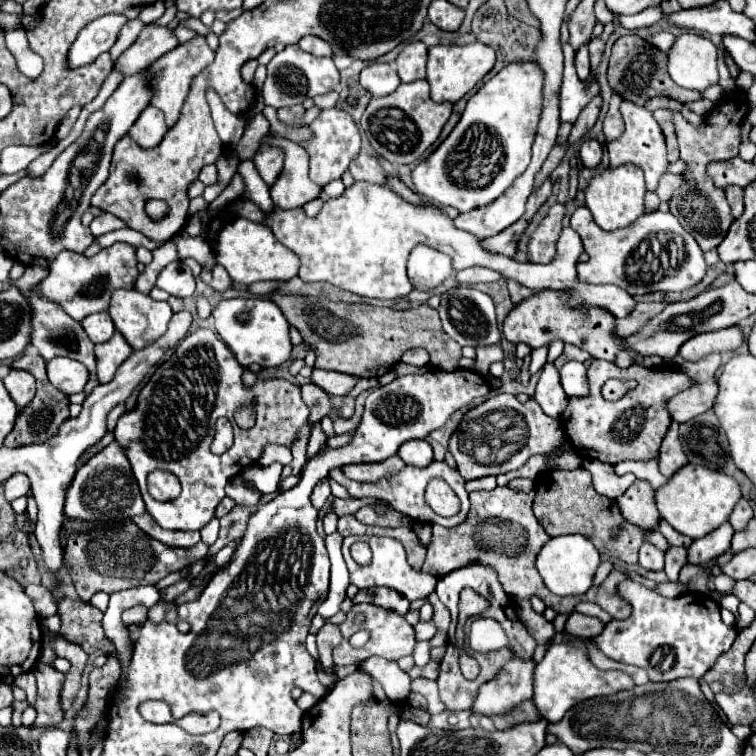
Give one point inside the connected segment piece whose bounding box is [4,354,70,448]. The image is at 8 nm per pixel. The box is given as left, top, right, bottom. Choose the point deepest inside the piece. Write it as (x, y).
(40, 421)

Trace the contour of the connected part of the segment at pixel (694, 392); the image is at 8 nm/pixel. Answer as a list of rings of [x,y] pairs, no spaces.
[[[710,354],[698,362],[686,362],[680,356],[664,362],[696,380],[696,384],[688,392],[680,392],[668,402],[668,412],[676,422],[688,422],[714,406],[714,398],[718,394],[716,370],[722,364],[720,354]]]

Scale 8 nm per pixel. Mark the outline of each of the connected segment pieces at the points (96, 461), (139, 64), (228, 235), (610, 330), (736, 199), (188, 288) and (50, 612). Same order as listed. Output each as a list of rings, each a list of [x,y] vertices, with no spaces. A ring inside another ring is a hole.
[[[112,440],[104,450],[92,456],[74,474],[64,504],[64,514],[72,520],[82,522],[100,522],[104,520],[106,512],[112,512],[112,520],[128,520],[146,512],[144,500],[136,486],[136,478],[132,478],[132,466],[128,462],[128,456],[124,454],[124,446],[120,446],[116,440]],[[128,512],[132,512],[132,516]]]
[[[144,26],[138,40],[118,56],[114,70],[118,70],[124,78],[132,76],[156,62],[156,58],[162,58],[168,50],[176,48],[178,40],[172,36],[170,28],[160,26]]]
[[[234,218],[220,230],[214,252],[218,264],[222,264],[228,270],[232,282],[240,286],[250,286],[260,280],[290,280],[298,274],[300,266],[296,254],[280,244],[268,226],[246,218]]]
[[[540,290],[540,294],[524,298],[510,310],[504,320],[502,334],[508,342],[524,342],[530,348],[548,346],[554,340],[562,340],[564,344],[572,344],[586,350],[592,358],[614,362],[616,354],[620,352],[620,342],[624,340],[616,334],[614,326],[616,318],[608,314],[608,310],[600,310],[596,306],[584,310],[570,310],[570,306],[564,306],[564,294],[556,294],[554,290]]]
[[[728,186],[726,198],[728,198],[728,204],[732,208],[732,216],[740,218],[740,214],[744,212],[744,190],[740,186]]]
[[[182,262],[168,264],[160,272],[156,286],[162,288],[162,290],[166,290],[170,296],[176,296],[176,298],[188,298],[196,290],[194,276],[192,276],[190,268],[186,264],[182,264]]]
[[[28,584],[24,588],[24,592],[30,596],[30,600],[34,602],[36,612],[46,618],[46,616],[54,616],[58,614],[58,602],[52,598],[52,592],[40,584]]]

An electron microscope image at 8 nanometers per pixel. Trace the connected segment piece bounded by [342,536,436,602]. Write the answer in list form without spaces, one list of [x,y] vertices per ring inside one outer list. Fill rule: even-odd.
[[[346,536],[344,544],[342,544],[342,554],[346,560],[346,566],[350,570],[350,582],[358,588],[376,588],[376,586],[386,586],[392,590],[398,590],[400,594],[404,594],[410,602],[418,600],[418,598],[426,598],[434,588],[436,588],[436,578],[432,578],[432,574],[424,574],[424,572],[416,572],[410,568],[410,564],[406,562],[406,554],[404,548],[398,540],[391,537],[380,536]],[[354,542],[366,542],[372,548],[372,564],[370,566],[360,566],[358,562],[354,562],[354,558],[350,556],[350,546]]]

